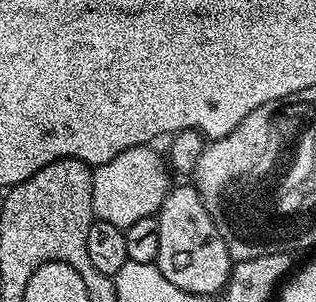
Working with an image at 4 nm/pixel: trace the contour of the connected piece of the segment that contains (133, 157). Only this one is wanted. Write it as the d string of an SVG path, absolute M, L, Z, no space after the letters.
M148 145L125 149L114 160L94 167L92 208L98 221L125 229L138 220L156 215L161 209L162 202L171 189L171 181L169 182L162 155L153 149L155 148Z

